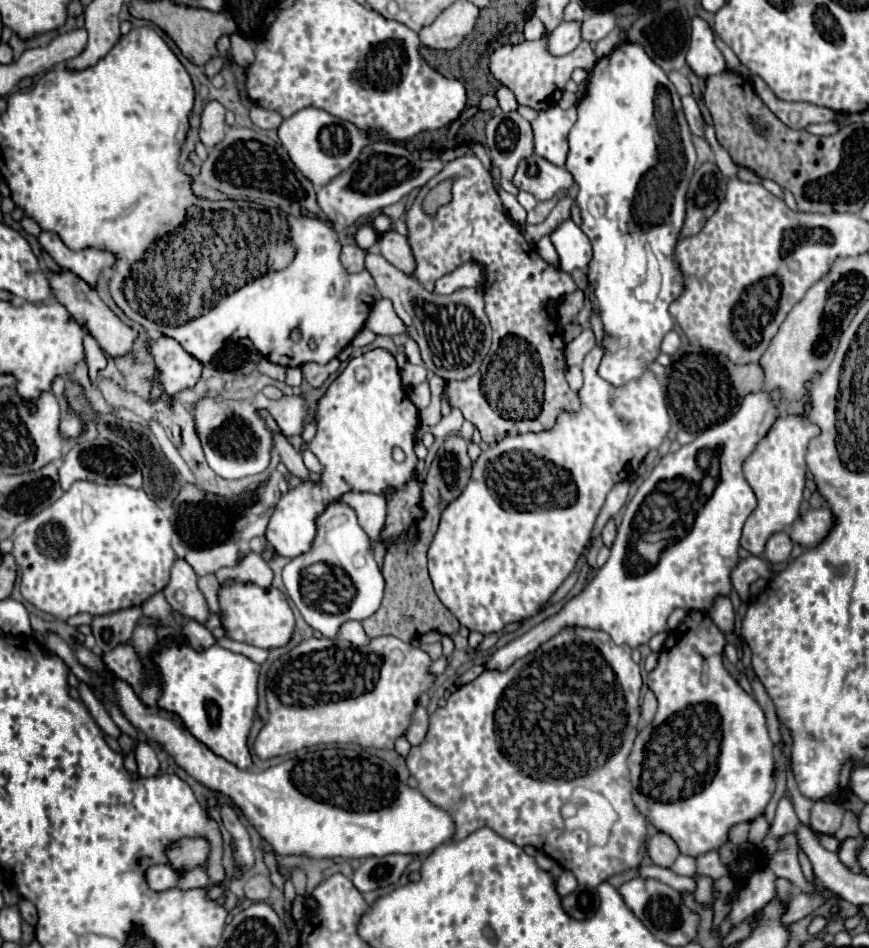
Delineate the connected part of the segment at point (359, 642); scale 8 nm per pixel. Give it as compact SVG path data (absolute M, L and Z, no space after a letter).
M346 622L342 628L340 628L340 636L356 646L366 646L368 644L368 636L362 628L360 622Z

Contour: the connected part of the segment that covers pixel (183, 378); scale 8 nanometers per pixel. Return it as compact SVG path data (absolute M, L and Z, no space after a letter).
M162 336L152 344L152 354L156 358L156 368L162 372L164 392L174 396L182 388L190 388L200 378L200 362L190 356L176 340Z

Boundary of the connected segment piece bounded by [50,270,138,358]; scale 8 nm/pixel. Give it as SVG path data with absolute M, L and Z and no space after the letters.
M64 270L60 274L50 274L50 284L54 288L56 300L60 304L64 304L68 308L68 312L76 318L76 322L82 324L84 330L90 330L90 334L96 338L96 342L100 344L100 348L112 356L112 358L122 358L128 356L134 348L134 342L138 338L138 332L130 326L126 326L96 294L96 290L90 290L86 282L82 282L78 276L74 276L72 272Z

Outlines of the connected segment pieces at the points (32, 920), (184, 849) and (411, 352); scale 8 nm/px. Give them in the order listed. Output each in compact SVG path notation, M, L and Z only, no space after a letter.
M20 900L18 902L18 910L20 910L20 916L28 922L28 924L36 924L36 920L38 920L38 914L36 914L36 906L32 904L32 902L28 902L28 900Z
M202 836L192 838L180 838L166 848L168 864L174 872L190 872L192 868L208 866L212 846Z
M408 340L408 342L404 344L404 356L406 356L406 360L408 360L410 364L422 364L420 352L418 352L418 346L416 346L414 340Z

